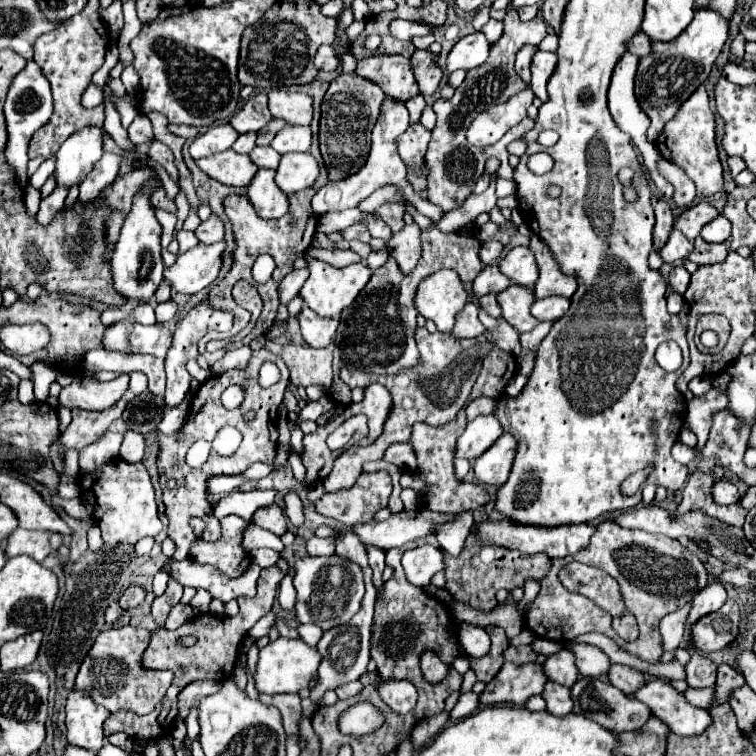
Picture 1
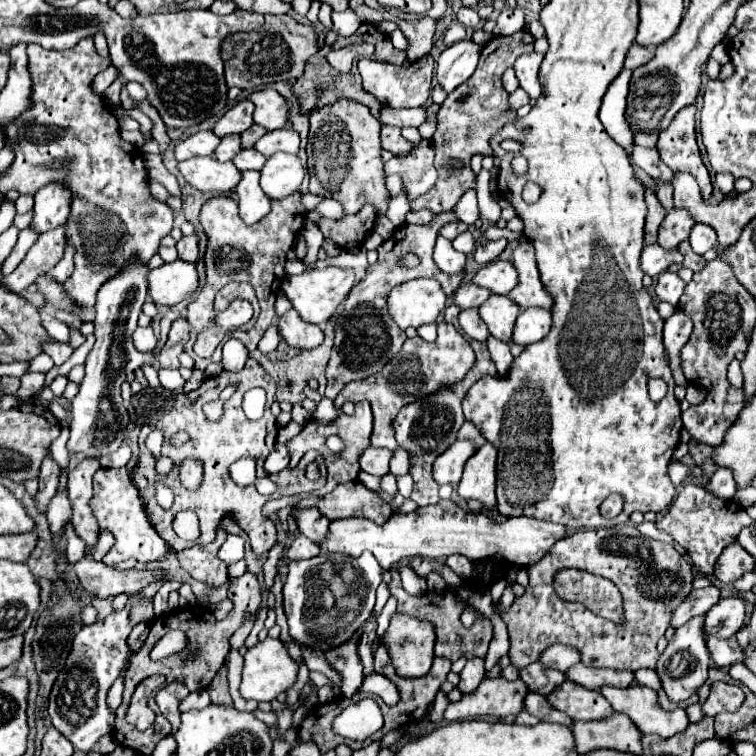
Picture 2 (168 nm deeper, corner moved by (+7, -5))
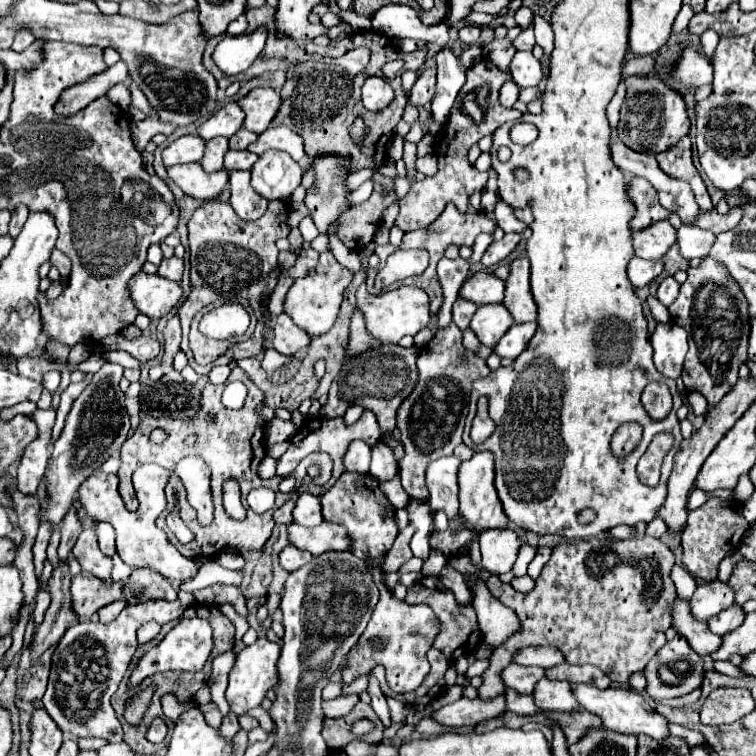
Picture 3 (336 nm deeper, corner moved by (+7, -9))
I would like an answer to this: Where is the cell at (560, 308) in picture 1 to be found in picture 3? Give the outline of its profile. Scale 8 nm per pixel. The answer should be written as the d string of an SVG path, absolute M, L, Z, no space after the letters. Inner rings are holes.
M525 322L525 324L513 324L511 330L499 340L499 344L493 348L493 352L501 358L511 358L515 360L525 348L527 342L535 336L537 322Z

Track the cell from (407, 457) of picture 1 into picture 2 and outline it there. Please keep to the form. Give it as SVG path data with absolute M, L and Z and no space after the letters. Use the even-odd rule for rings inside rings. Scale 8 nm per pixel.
M369 446L361 456L359 456L359 466L361 470L375 474L375 476L383 476L389 472L389 460L391 460L393 452L391 450L383 450L383 448L375 448Z

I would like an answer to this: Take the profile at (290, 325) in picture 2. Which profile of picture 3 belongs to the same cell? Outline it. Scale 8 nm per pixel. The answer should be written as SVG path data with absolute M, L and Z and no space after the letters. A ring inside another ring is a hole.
M283 312L273 318L273 348L285 356L297 354L299 350L307 348L311 342L309 334L303 334L295 322Z

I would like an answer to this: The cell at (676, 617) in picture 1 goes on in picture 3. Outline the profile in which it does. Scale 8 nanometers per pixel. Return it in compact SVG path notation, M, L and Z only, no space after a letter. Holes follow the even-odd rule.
M711 580L701 584L693 598L689 600L691 606L691 614L697 620L709 620L711 616L719 614L721 610L729 608L735 602L735 592L729 588L729 584L719 582L719 580Z

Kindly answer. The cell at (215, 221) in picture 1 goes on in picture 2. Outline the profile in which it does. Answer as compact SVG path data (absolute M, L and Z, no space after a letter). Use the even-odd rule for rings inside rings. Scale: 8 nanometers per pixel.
M185 236L185 238L181 238L175 244L175 248L177 248L179 260L183 260L183 262L195 262L197 260L197 254L199 254L197 236Z

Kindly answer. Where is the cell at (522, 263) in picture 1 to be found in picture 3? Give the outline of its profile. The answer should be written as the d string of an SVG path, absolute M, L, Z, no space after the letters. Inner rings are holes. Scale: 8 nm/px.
M477 272L465 280L465 284L459 290L459 296L465 300L481 304L499 304L503 302L505 294L505 282L497 278L493 272Z

